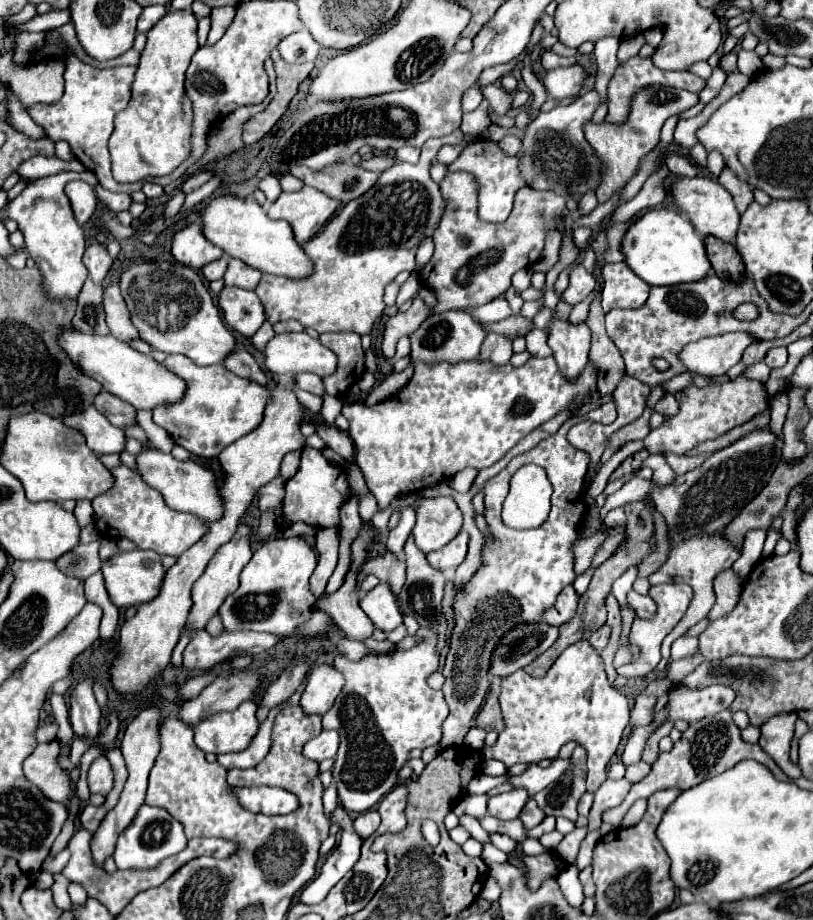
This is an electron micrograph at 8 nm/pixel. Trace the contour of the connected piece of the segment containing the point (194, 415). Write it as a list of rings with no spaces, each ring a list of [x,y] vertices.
[[[182,354],[168,356],[164,366],[168,366],[174,374],[180,374],[180,378],[188,382],[188,390],[184,398],[172,406],[172,410],[154,410],[154,422],[190,454],[202,458],[218,456],[228,444],[242,438],[262,422],[270,390],[260,384],[240,378],[224,366],[198,366]]]

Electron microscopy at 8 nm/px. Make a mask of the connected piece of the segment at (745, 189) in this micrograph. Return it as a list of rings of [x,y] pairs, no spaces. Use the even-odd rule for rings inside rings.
[[[724,168],[722,174],[720,174],[720,178],[718,178],[718,182],[732,194],[732,198],[734,198],[736,208],[738,208],[740,214],[742,214],[742,212],[750,206],[750,202],[754,200],[752,188],[750,188],[750,186],[744,186],[744,182],[740,182],[740,180],[736,178],[736,174],[732,174],[732,170]]]

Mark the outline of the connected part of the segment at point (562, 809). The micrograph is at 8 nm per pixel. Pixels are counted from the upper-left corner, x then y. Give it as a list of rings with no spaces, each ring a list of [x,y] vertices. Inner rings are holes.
[[[578,746],[570,756],[570,768],[562,774],[556,784],[550,784],[534,798],[538,806],[548,816],[564,816],[568,820],[576,820],[578,800],[586,792],[586,750]]]

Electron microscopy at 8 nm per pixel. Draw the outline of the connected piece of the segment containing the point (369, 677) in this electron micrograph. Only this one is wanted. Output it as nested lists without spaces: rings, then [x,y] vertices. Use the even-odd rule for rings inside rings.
[[[420,628],[416,636],[420,642],[410,650],[368,654],[356,662],[344,654],[334,658],[334,666],[344,674],[346,684],[332,710],[322,716],[322,726],[340,734],[340,748],[332,768],[338,800],[368,800],[370,810],[396,786],[398,770],[404,766],[410,750],[424,750],[440,742],[448,704],[442,692],[426,684],[426,678],[438,670],[438,634],[432,628]]]

